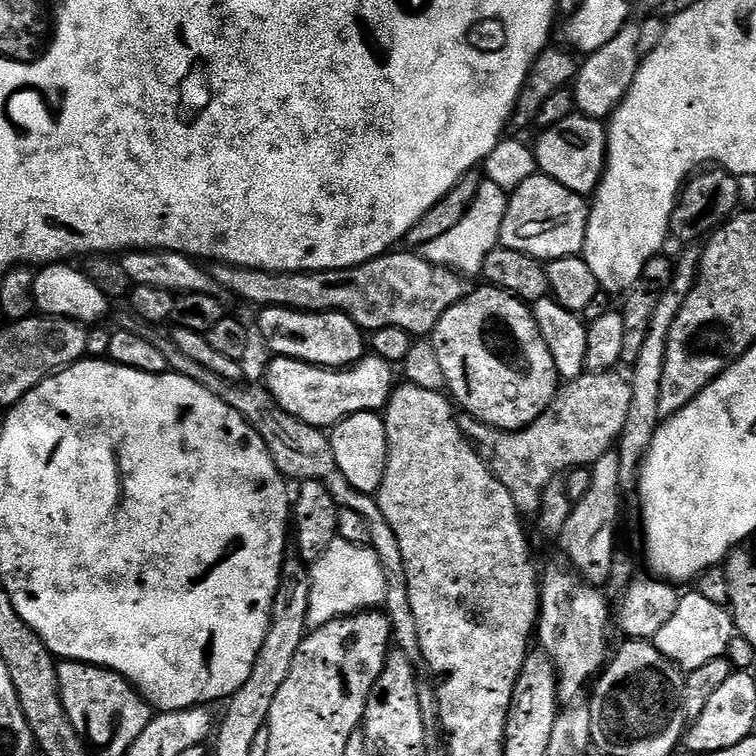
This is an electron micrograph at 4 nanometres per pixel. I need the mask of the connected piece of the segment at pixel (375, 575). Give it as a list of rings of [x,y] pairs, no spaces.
[[[337,539],[311,565],[309,629],[320,628],[326,622],[353,612],[375,609],[386,598],[386,574],[377,554],[368,544],[355,544],[352,540]]]

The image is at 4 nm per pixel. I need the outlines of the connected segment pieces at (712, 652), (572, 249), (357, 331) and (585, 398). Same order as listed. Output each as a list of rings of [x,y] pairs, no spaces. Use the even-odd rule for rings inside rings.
[[[699,590],[681,595],[678,602],[678,610],[658,630],[654,637],[656,649],[666,657],[674,661],[681,669],[693,672],[698,666],[706,666],[706,662],[712,662],[719,656],[728,656],[728,647],[732,644],[732,635],[737,635],[738,629],[735,619],[723,603],[711,600],[702,595]]]
[[[537,174],[526,178],[526,182],[522,182],[522,186],[518,186],[509,197],[506,218],[500,231],[500,244],[522,250],[545,262],[563,256],[581,255],[587,238],[589,207],[585,197],[579,196],[553,176]]]
[[[264,308],[264,328],[276,340],[289,344],[287,355],[321,366],[352,366],[365,355],[366,344],[360,341],[362,329],[343,314],[305,314],[297,308]]]
[[[607,370],[605,372],[585,371],[583,376],[575,376],[573,380],[567,381],[557,391],[556,396],[550,402],[550,406],[525,428],[515,430],[501,430],[490,424],[473,423],[470,436],[473,441],[485,453],[490,455],[491,463],[497,476],[512,491],[512,497],[521,509],[539,509],[540,498],[544,494],[544,488],[561,474],[577,466],[591,466],[596,463],[601,452],[613,451],[615,440],[619,441],[624,434],[626,418],[630,414],[630,402],[632,398],[632,382],[626,375],[619,376],[619,371]]]

